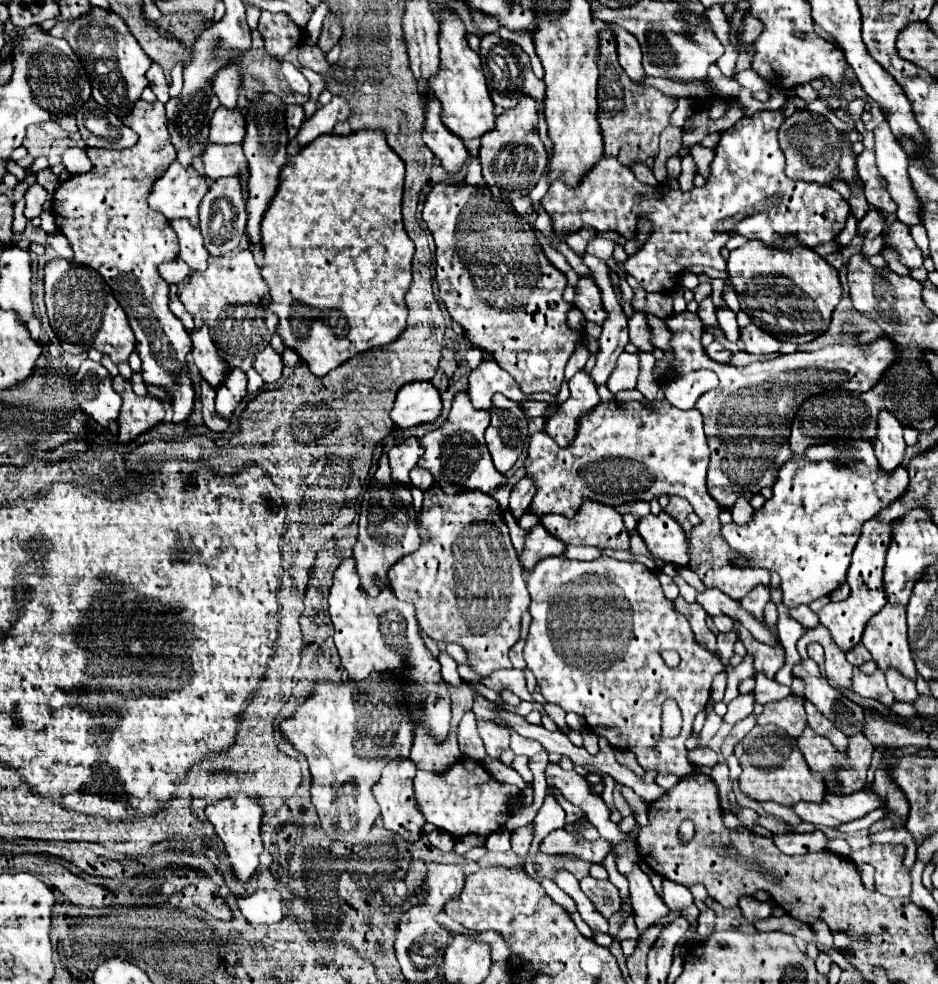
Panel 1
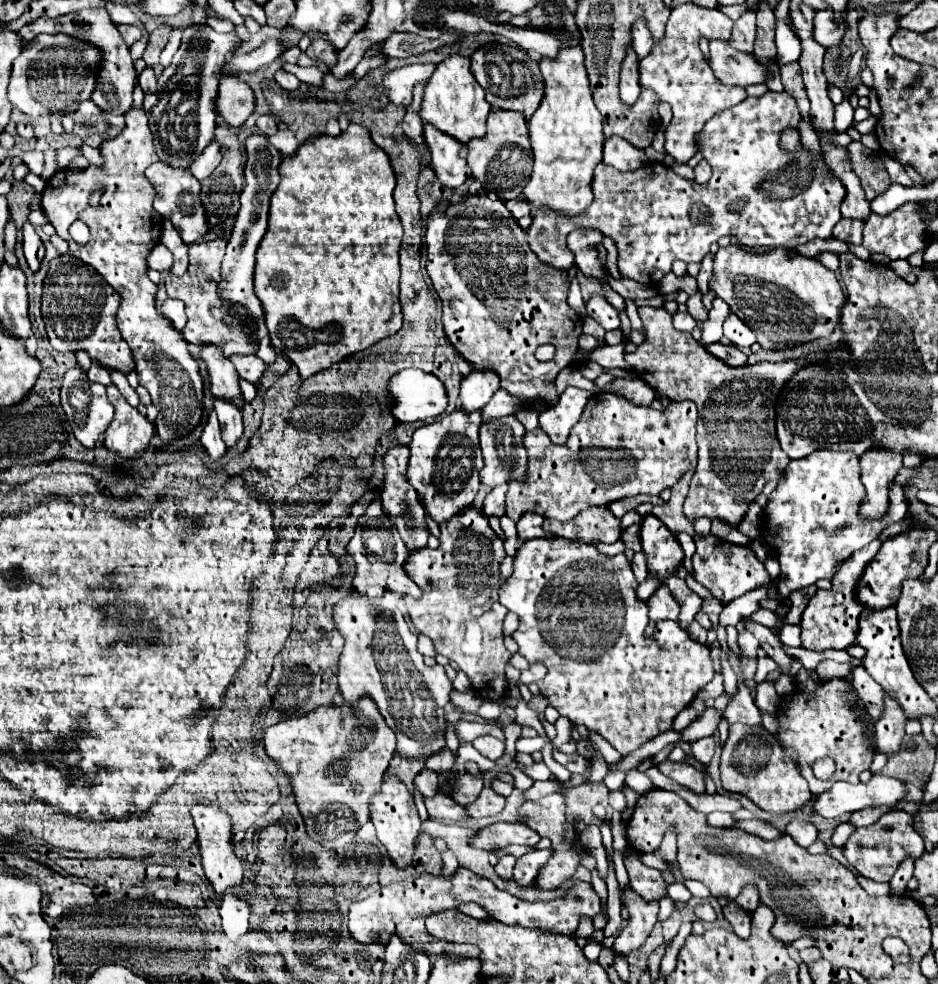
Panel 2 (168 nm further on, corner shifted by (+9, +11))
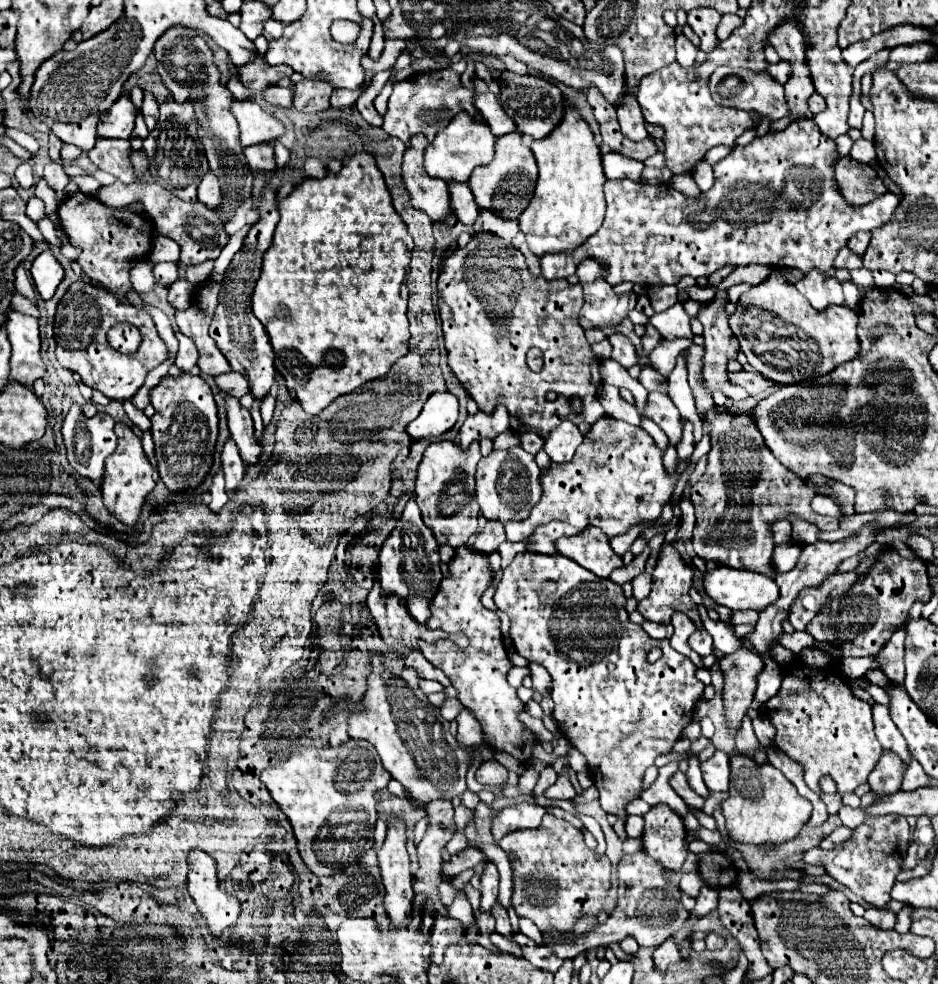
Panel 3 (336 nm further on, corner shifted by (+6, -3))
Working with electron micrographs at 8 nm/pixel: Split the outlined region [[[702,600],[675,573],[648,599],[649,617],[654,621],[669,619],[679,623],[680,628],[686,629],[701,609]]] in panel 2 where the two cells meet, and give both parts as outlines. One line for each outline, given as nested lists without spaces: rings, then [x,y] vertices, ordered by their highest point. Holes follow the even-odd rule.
[[[676,573],[670,575],[670,577],[665,580],[665,584],[668,585],[670,592],[672,592],[672,595],[680,604],[679,626],[680,628],[686,629],[701,609],[703,598],[695,594],[695,592],[687,586],[685,580],[682,580]]]
[[[662,583],[662,586],[650,596],[647,601],[649,606],[649,617],[654,620],[669,619],[674,622],[679,623],[679,616],[681,607],[670,592],[668,585]]]

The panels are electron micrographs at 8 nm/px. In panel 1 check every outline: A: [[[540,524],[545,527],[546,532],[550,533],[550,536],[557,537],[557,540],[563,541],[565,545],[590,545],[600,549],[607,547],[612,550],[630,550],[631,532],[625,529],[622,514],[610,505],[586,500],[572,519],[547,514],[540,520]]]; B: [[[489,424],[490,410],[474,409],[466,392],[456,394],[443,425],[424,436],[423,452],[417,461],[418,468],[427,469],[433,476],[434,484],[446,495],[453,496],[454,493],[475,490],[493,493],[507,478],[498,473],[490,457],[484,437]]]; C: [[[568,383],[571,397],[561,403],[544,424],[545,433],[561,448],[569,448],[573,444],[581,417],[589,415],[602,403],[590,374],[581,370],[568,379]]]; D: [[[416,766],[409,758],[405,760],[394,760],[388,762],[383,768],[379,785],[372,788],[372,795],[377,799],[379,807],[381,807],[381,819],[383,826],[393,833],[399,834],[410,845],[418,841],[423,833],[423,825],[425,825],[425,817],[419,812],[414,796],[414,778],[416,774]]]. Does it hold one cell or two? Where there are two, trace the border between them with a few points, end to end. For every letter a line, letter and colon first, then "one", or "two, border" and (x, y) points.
A: one
B: one
C: one
D: one

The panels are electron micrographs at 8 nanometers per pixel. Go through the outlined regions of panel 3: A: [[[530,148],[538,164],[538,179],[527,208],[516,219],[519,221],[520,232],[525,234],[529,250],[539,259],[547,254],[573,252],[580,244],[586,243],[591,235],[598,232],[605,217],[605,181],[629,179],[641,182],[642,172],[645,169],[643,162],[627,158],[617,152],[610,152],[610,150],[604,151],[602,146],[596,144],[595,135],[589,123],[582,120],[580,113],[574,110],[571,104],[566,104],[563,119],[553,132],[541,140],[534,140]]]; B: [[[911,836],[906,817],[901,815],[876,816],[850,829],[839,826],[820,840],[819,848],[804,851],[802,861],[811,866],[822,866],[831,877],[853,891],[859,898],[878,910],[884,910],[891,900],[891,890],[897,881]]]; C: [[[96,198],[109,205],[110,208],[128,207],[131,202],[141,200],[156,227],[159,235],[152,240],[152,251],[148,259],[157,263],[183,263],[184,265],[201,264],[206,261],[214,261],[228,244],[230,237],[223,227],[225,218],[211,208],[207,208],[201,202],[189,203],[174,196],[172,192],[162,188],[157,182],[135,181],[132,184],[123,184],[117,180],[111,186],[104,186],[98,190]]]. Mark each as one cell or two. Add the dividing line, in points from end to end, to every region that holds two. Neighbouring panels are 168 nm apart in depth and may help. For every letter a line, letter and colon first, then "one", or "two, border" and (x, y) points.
A: two, border (604, 151), (601, 154), (601, 163), (603, 173), (608, 178)
B: two, border (853, 829), (845, 841), (831, 849), (818, 849)
C: two, border (159, 234), (170, 237), (178, 245), (180, 248), (180, 261)

